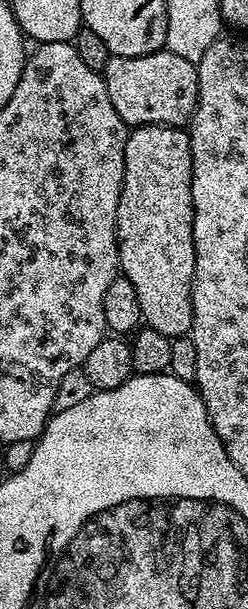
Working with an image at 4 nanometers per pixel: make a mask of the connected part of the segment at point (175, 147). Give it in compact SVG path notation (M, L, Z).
M140 124L132 127L127 133L125 142L125 174L123 189L117 206L115 219L115 237L119 243L119 266L122 275L133 282L133 290L137 290L137 303L141 305L142 323L146 327L157 330L157 334L165 334L172 338L186 337L191 331L193 322L193 278L195 277L195 247L193 246L193 194L191 193L191 137L182 127L168 128L166 124Z

